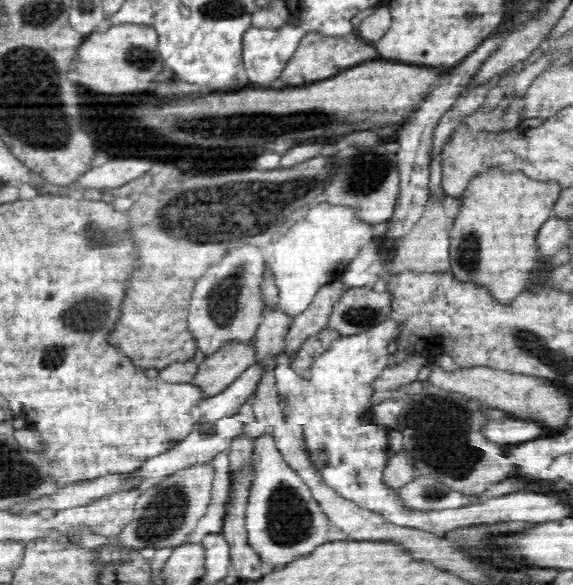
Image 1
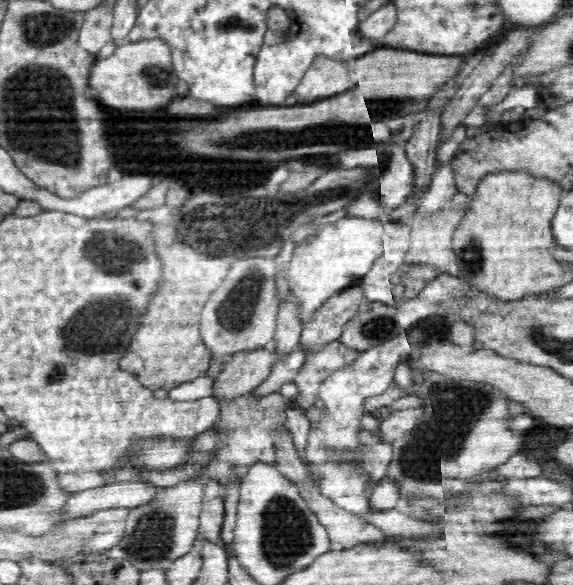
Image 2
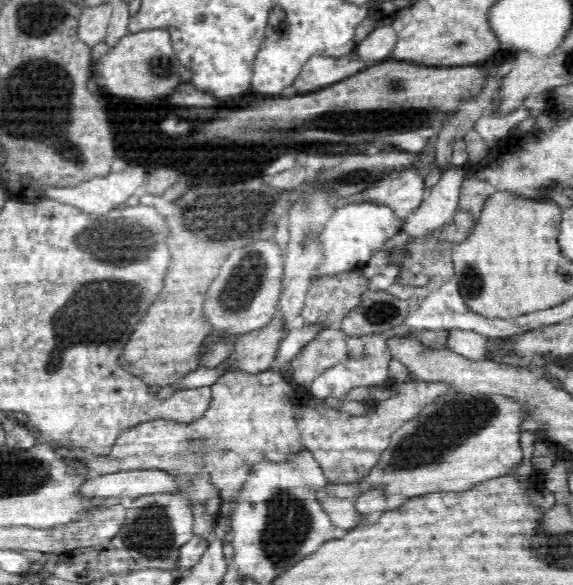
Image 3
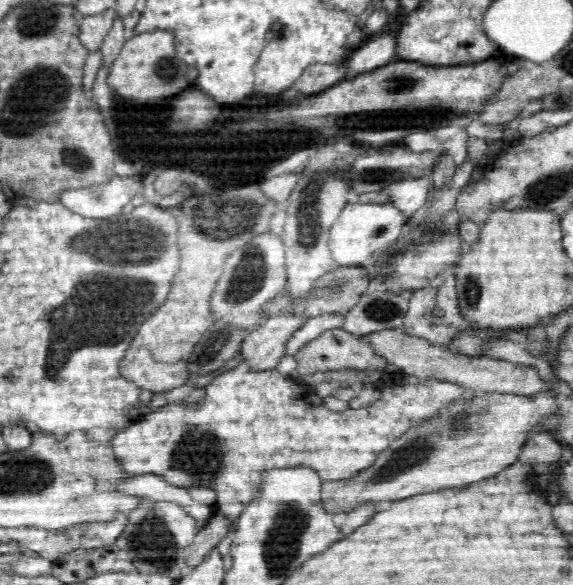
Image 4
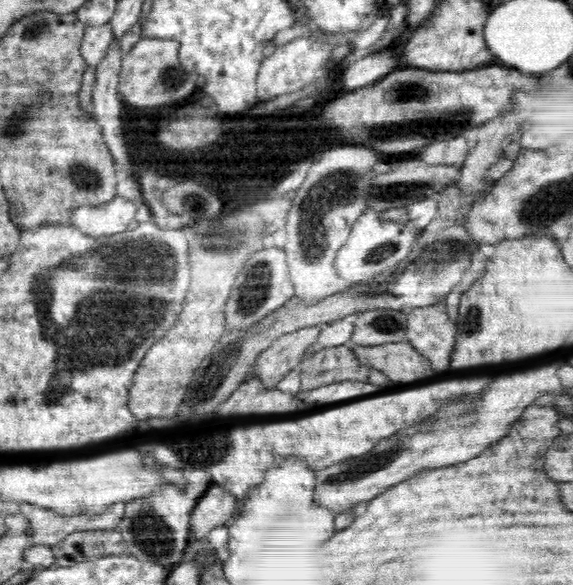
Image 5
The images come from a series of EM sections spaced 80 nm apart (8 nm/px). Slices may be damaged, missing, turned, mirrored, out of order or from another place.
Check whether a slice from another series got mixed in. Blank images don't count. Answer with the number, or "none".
none

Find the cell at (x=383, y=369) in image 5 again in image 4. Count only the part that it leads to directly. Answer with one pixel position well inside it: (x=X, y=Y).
(x=413, y=356)

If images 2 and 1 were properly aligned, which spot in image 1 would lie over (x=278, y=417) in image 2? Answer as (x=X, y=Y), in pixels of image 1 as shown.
(x=268, y=403)

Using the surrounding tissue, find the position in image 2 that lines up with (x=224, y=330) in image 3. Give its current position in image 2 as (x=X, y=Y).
(x=226, y=343)

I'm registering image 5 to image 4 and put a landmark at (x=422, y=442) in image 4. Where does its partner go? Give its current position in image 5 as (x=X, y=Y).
(x=419, y=426)

